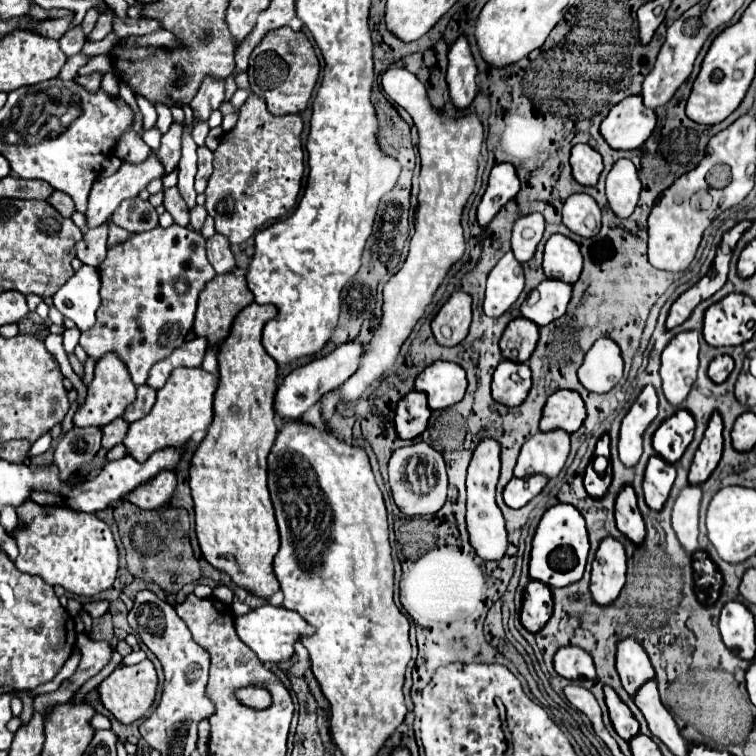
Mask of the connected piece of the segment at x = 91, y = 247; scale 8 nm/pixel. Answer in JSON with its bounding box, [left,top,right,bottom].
[77,222,109,268]

